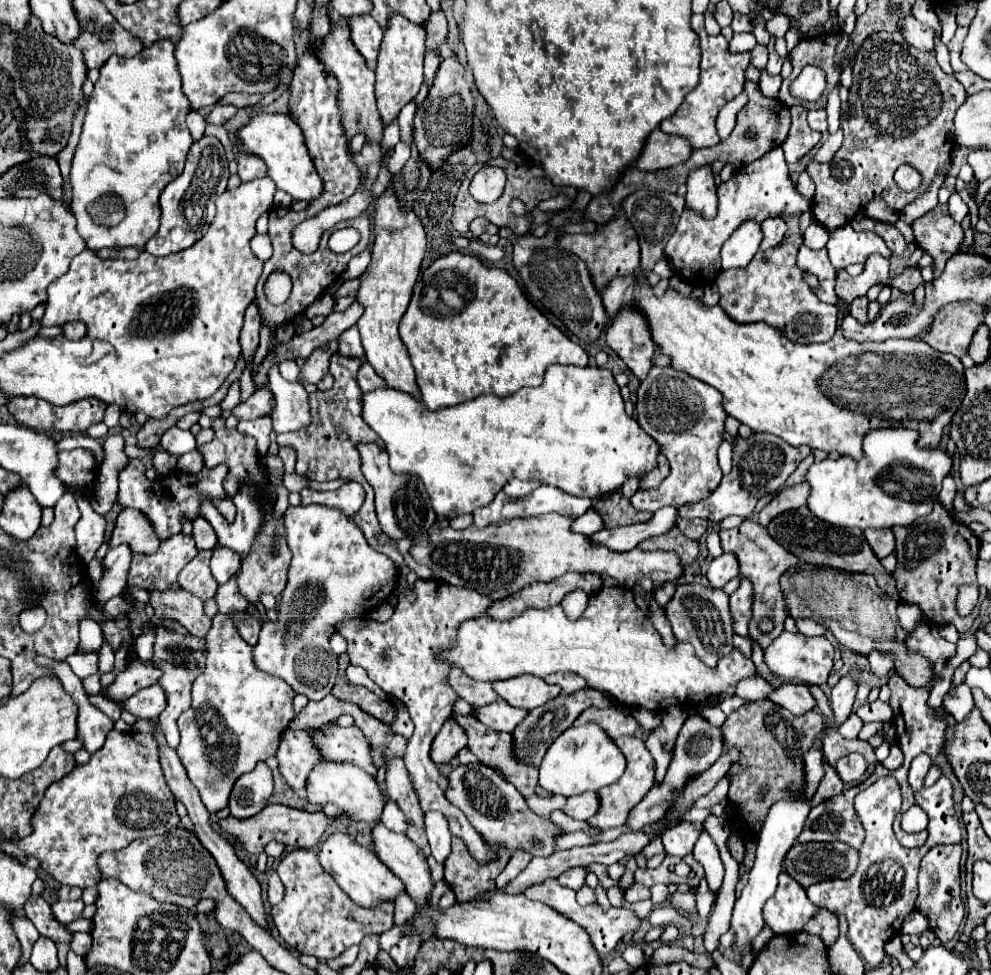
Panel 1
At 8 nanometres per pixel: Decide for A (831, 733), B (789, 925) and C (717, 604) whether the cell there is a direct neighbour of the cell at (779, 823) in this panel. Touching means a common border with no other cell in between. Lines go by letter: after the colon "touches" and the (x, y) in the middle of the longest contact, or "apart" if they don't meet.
A: touches (822, 753)
B: touches (770, 897)
C: apart

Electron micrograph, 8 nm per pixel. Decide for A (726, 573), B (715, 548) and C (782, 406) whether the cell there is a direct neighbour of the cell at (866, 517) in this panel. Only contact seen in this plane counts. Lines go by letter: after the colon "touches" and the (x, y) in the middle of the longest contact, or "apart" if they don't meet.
A: apart
B: apart
C: touches (888, 428)

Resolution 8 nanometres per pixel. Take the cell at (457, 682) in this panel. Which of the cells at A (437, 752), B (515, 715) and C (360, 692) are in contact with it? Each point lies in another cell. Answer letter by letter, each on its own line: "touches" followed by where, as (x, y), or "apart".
A: apart
B: touches (488, 704)
C: apart

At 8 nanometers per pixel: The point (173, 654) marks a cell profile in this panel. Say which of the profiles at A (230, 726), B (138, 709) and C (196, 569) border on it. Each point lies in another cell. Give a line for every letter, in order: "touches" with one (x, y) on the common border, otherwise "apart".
A: touches (191, 693)
B: touches (165, 697)
C: apart

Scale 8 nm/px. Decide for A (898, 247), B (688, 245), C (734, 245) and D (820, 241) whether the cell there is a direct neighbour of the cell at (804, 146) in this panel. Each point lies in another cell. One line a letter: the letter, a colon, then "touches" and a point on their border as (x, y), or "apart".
A: apart
B: touches (784, 154)
C: apart
D: apart

